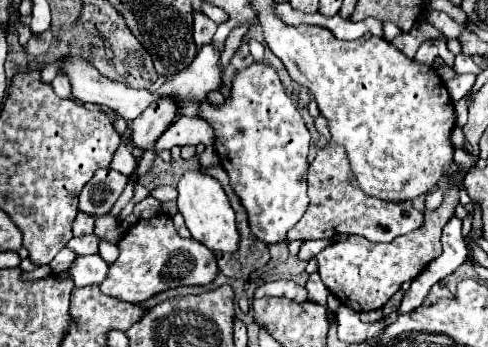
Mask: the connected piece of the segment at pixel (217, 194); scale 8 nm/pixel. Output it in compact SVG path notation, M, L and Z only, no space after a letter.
M187 170L181 176L181 180L177 184L177 190L179 190L177 206L179 206L179 212L185 218L185 224L191 232L191 238L205 244L209 250L235 252L237 244L239 244L239 232L235 228L235 212L229 204L227 194L223 192L219 180L207 176L201 170Z

